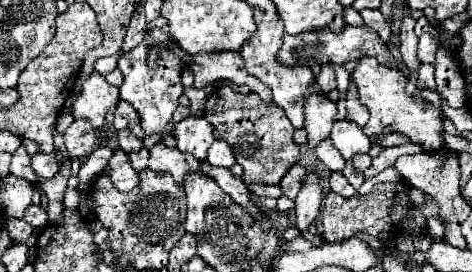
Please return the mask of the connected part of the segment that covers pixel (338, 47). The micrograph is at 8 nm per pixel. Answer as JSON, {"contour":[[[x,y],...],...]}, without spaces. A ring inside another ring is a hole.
{"contour":[[[345,26],[341,32],[331,32],[327,28],[319,28],[319,30],[307,30],[301,32],[297,36],[283,36],[283,46],[279,48],[279,56],[277,62],[283,66],[309,66],[315,70],[315,66],[319,64],[327,64],[327,62],[335,62],[335,64],[345,64],[349,60],[357,60],[361,56],[375,56],[379,60],[379,64],[391,66],[395,68],[395,60],[387,48],[387,44],[383,44],[377,36],[375,30],[367,28],[367,26]]]}

